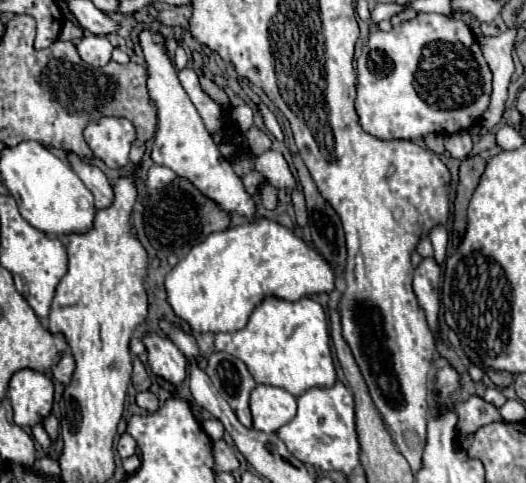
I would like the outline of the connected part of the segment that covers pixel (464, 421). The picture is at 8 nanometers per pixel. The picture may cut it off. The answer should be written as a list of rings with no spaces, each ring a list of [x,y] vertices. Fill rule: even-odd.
[[[472,395],[470,399],[462,401],[456,405],[456,415],[458,415],[458,439],[464,441],[468,439],[470,433],[476,433],[482,425],[486,423],[494,423],[494,421],[502,421],[498,409],[490,403],[486,403],[482,397]]]

